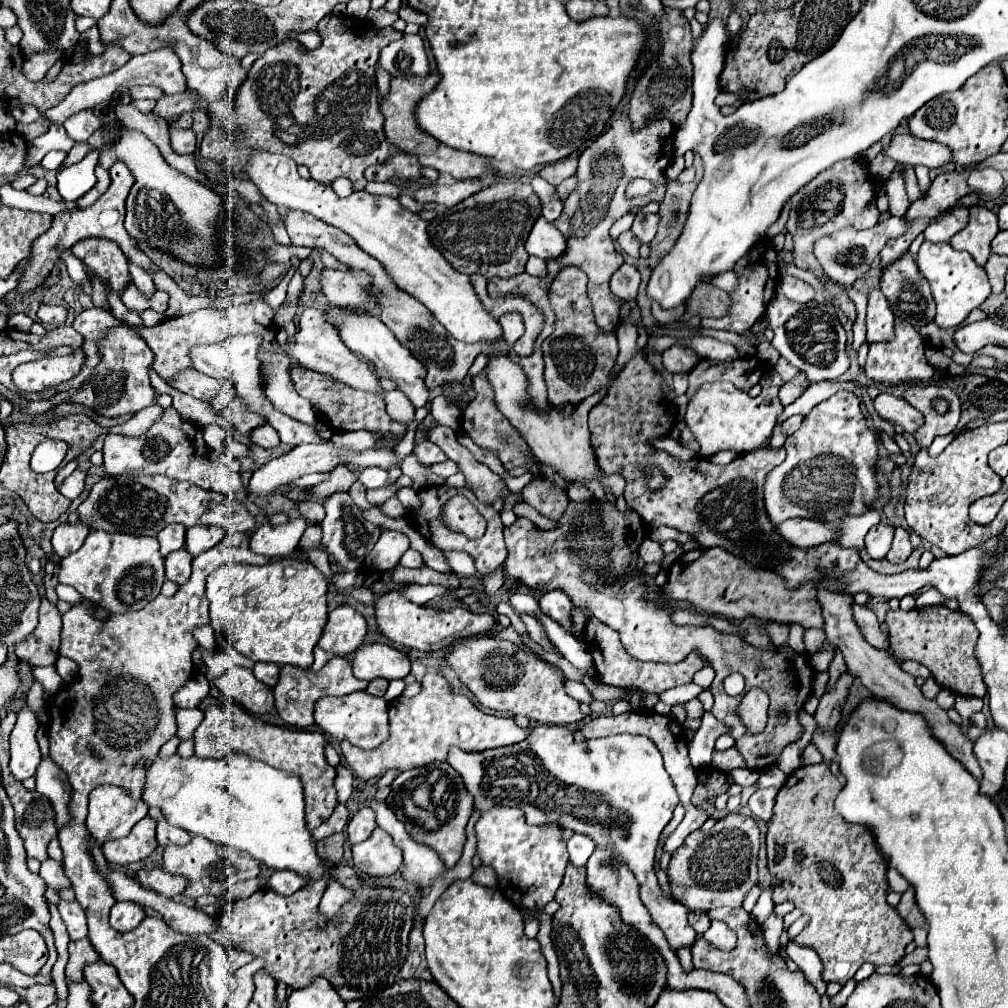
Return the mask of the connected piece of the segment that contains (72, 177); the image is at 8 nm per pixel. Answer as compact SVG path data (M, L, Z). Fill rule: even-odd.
M91 150L83 161L57 171L57 189L65 201L77 201L95 185L93 169L98 164L99 150Z

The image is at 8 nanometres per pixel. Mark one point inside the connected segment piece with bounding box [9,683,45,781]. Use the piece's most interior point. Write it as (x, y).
(25, 756)

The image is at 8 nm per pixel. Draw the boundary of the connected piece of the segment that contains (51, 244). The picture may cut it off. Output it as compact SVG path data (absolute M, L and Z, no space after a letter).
M115 163L111 169L109 169L109 175L111 175L111 185L109 189L87 209L73 209L73 211L61 211L53 217L53 225L49 231L45 231L43 235L39 235L31 247L31 253L29 253L29 261L17 281L17 293L19 295L27 295L31 293L35 287L39 287L47 275L51 273L55 261L59 259L61 255L61 249L69 249L71 245L75 245L77 241L85 239L85 237L105 237L105 239L111 239L115 243L119 243L119 247L123 249L123 253L133 261L137 263L145 273L153 273L155 263L145 255L141 253L141 249L137 247L137 243L127 235L125 227L123 227L123 219L125 219L125 197L133 185L133 175L129 173L129 169L123 165L123 163Z

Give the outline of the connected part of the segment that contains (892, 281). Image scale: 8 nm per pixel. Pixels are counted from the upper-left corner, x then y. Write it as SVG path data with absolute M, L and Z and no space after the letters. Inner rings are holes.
M909 253L885 269L879 287L895 317L911 323L915 329L925 327L935 317L935 301L929 283L921 277Z

